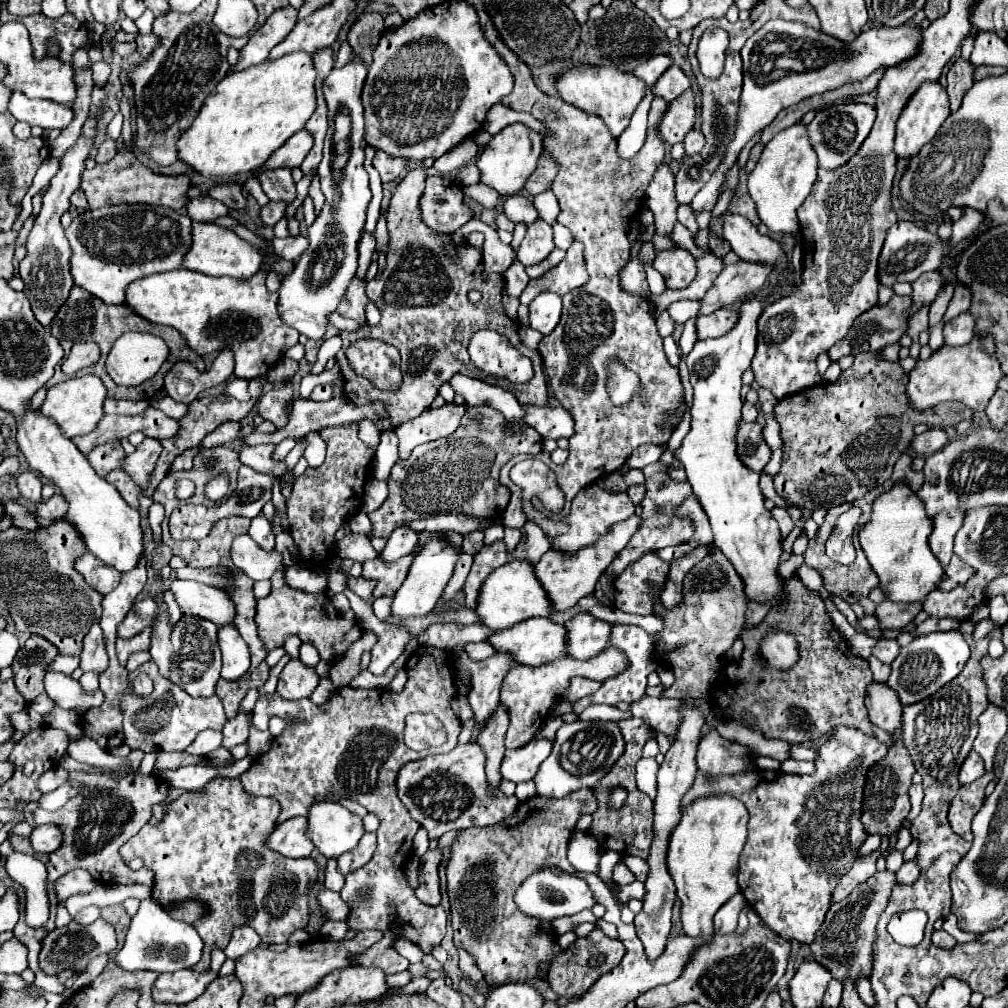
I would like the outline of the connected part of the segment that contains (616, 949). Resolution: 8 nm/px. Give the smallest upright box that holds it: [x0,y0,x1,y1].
[548,926,624,998]

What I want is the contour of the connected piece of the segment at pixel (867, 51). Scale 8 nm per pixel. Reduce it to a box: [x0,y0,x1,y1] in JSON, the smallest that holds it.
[690,18,922,216]

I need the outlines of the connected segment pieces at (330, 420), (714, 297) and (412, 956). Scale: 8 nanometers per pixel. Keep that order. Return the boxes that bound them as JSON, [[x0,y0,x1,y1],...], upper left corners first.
[[242,398,392,446],[700,260,772,314],[396,940,424,964]]

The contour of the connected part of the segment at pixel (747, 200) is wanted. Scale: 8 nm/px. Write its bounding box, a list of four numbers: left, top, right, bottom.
[728,194,760,224]

